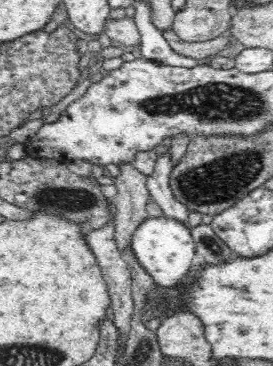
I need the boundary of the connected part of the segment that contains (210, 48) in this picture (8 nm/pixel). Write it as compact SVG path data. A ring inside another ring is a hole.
M161 30L161 32L177 54L191 57L200 62L207 61L209 57L217 56L219 51L225 51L231 45L231 41L235 40L229 33L226 33L207 42L185 43L178 39L172 30Z

